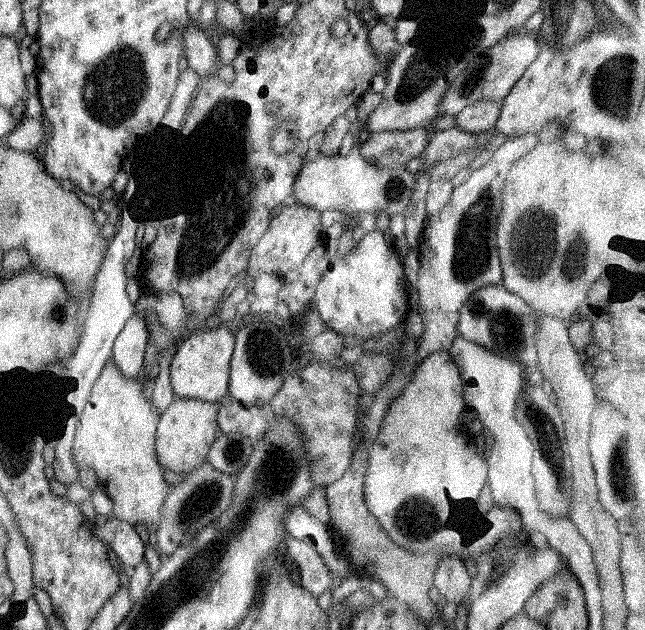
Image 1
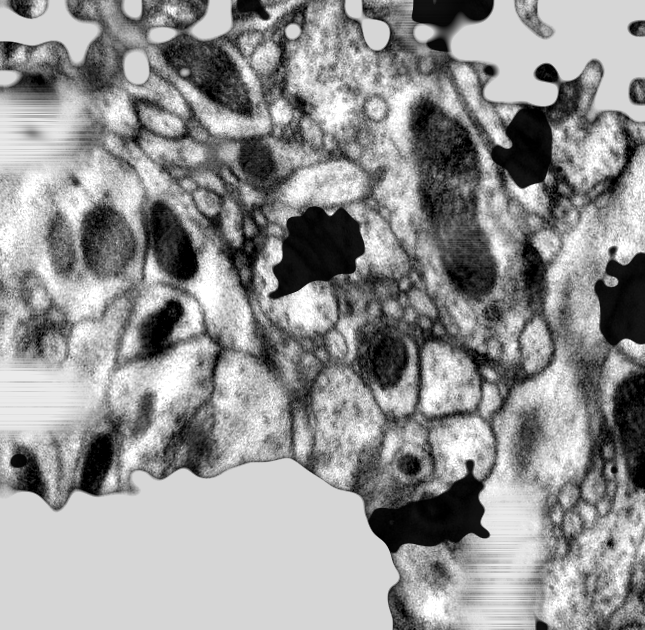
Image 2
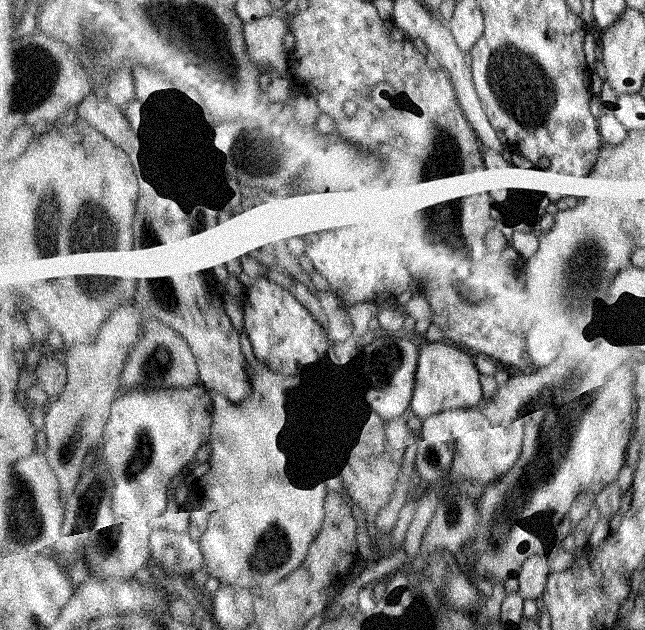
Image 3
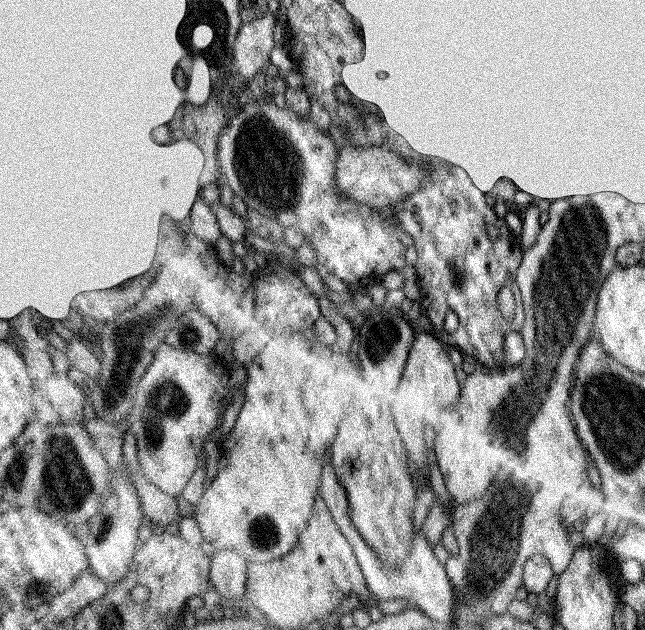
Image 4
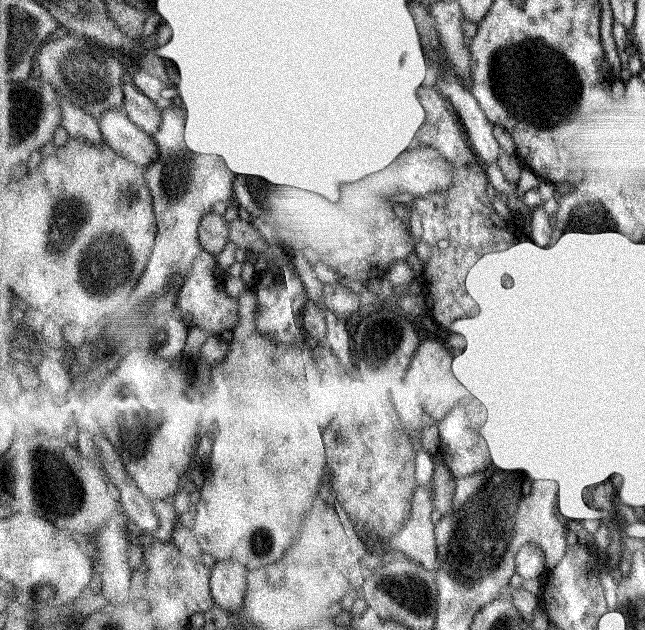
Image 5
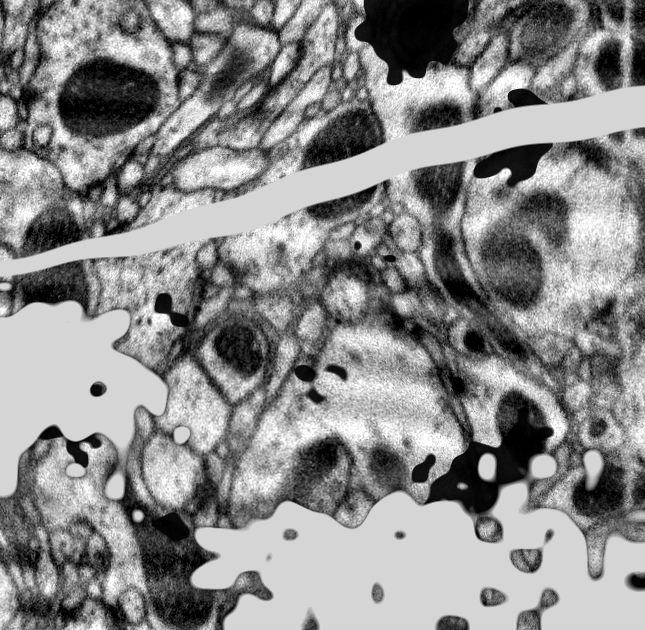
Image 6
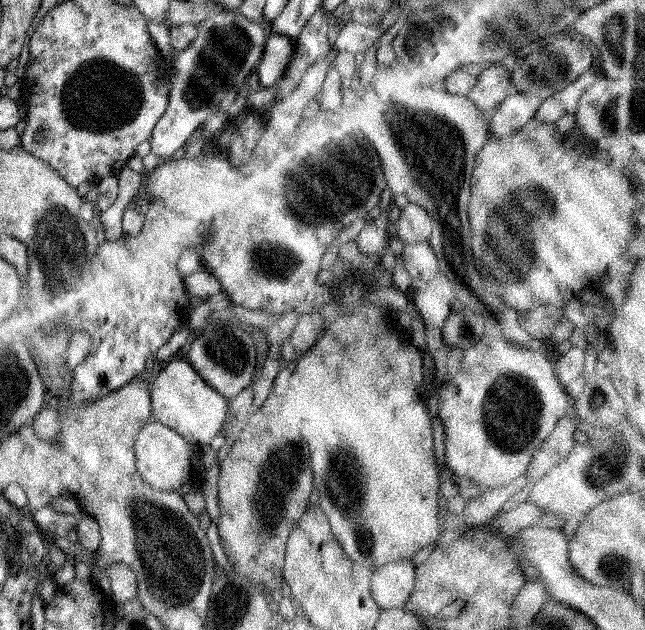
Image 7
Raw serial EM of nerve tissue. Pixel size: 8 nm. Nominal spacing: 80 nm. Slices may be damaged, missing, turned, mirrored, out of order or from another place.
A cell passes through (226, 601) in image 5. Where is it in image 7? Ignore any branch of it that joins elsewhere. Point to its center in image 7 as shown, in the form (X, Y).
(389, 585)

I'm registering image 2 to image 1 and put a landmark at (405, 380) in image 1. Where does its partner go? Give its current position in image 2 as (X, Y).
(271, 374)

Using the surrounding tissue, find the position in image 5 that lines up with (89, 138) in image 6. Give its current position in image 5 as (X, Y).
(554, 128)

